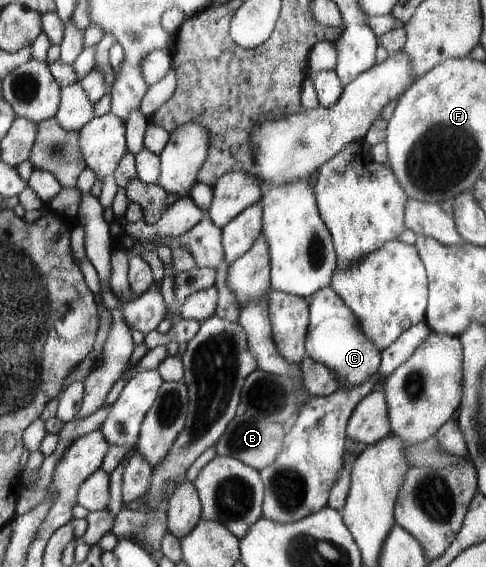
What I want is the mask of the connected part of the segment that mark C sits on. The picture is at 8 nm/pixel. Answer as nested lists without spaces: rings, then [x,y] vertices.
[[[331,286],[312,294],[310,304],[310,328],[306,332],[305,352],[307,357],[330,368],[342,389],[356,388],[374,376],[382,366],[381,352],[364,336],[355,313],[344,304],[343,298]]]

